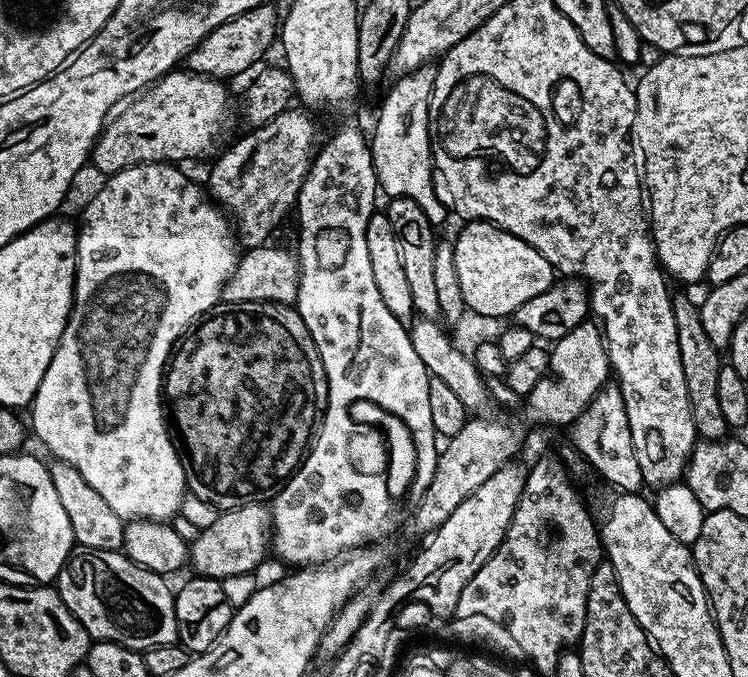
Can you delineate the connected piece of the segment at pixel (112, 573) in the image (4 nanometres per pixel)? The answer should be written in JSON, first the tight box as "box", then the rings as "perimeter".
{"box":[54,548,177,650],"perimeter":[[[86,548],[69,556],[54,581],[66,610],[82,622],[93,641],[120,642],[127,648],[143,650],[150,644],[177,643],[175,595],[163,575],[136,564],[123,551]]]}

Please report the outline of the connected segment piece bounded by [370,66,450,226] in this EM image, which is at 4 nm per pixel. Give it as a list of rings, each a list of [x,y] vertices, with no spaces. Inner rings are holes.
[[[432,66],[409,72],[395,81],[397,84],[389,90],[380,108],[376,129],[370,132],[370,147],[376,183],[383,195],[385,192],[388,198],[405,196],[418,202],[418,206],[422,206],[422,214],[430,218],[432,225],[440,226],[450,216],[450,212],[438,195],[438,184],[432,167],[432,129],[428,123],[428,111],[435,81],[436,68]]]

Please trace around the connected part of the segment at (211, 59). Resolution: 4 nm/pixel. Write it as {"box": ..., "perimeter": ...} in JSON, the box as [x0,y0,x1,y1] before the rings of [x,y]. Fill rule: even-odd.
{"box":[187,2,281,82],"perimeter":[[[262,2],[222,22],[222,26],[218,26],[209,36],[202,38],[202,42],[198,42],[198,46],[194,46],[188,53],[187,71],[197,72],[200,76],[211,76],[212,79],[221,82],[227,81],[227,76],[240,76],[248,71],[251,73],[261,63],[259,60],[271,50],[272,44],[274,48],[281,23],[278,12],[276,16],[275,6],[268,2]]]}

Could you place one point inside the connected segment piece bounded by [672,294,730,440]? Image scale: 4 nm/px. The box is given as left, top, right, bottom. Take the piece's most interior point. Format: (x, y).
(701, 363)

